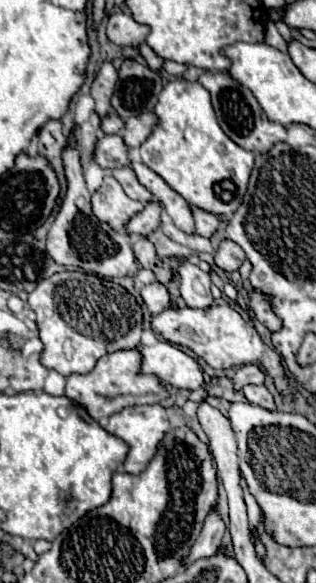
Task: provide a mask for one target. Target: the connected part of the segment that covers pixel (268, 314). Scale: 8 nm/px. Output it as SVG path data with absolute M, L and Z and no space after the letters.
M250 288L248 298L250 298L248 306L254 312L254 316L256 316L258 322L262 322L270 332L282 330L282 320L274 314L274 308L272 308L272 302L270 302L268 294L262 294L260 290Z

